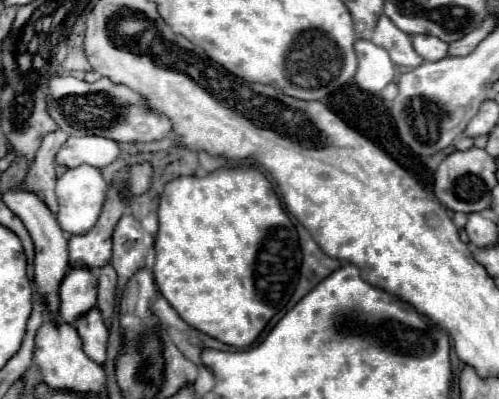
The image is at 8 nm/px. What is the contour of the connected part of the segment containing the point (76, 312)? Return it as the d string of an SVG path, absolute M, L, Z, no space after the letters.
M73 267L59 287L59 317L75 323L97 305L97 275L87 267Z

